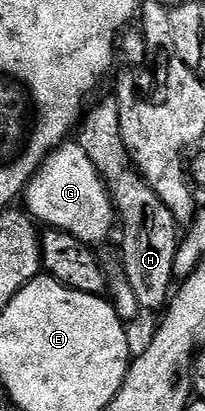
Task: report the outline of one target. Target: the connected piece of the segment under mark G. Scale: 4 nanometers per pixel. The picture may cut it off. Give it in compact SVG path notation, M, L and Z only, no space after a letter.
M68 139L54 149L52 153L43 160L42 167L35 172L31 182L25 190L25 209L36 222L44 226L60 229L69 235L76 237L78 241L83 241L86 245L99 247L99 244L111 233L111 228L116 228L117 214L115 206L111 204L111 194L107 191L102 177L100 177L97 167L93 167L93 162L89 160L89 155L81 151L78 140Z

